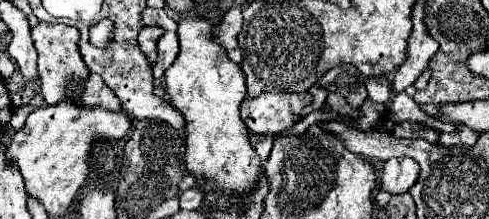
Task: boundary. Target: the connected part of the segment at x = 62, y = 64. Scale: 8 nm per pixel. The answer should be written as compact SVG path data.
M40 22L38 26L32 28L32 40L34 46L38 50L38 74L42 78L42 96L46 100L46 104L56 104L64 98L72 98L76 102L80 102L76 98L80 88L72 88L72 92L68 92L66 84L70 80L78 80L78 78L86 78L90 74L88 66L84 64L82 56L80 56L80 30L74 26L66 26L66 24L50 24L50 22Z

